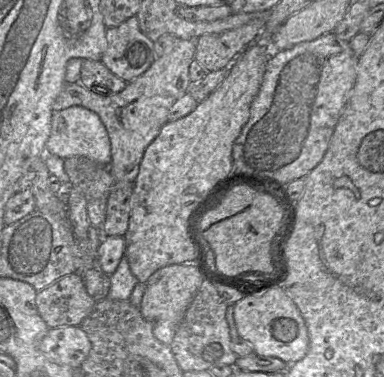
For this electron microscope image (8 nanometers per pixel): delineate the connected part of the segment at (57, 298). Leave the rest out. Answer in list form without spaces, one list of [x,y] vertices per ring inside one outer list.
[[[72,273],[37,292],[36,308],[50,329],[80,326],[96,301],[88,294],[83,278]]]

